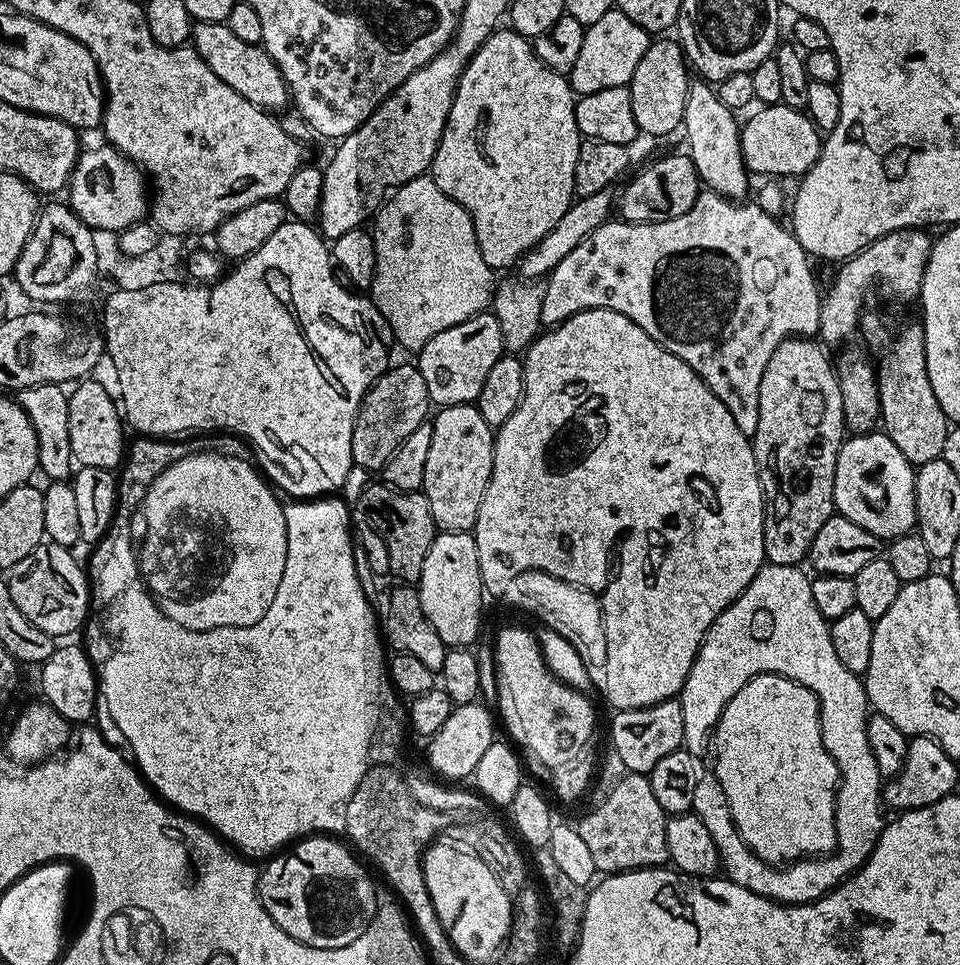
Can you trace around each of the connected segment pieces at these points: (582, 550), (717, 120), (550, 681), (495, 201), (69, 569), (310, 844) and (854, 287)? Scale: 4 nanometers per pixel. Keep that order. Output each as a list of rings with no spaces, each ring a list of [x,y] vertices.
[[[595,308],[579,312],[566,318],[562,323],[541,331],[523,353],[522,363],[524,366],[524,394],[521,396],[520,405],[516,407],[514,414],[510,414],[510,418],[506,418],[506,422],[501,428],[495,429],[492,442],[492,477],[486,486],[486,494],[482,498],[482,506],[478,510],[474,529],[476,545],[478,546],[478,566],[484,579],[484,587],[489,593],[500,594],[515,575],[522,574],[523,571],[545,571],[546,574],[557,576],[568,583],[576,584],[580,588],[587,588],[598,594],[601,610],[604,612],[606,632],[606,662],[602,669],[604,696],[613,704],[611,707],[616,710],[645,708],[663,700],[679,697],[686,678],[690,674],[690,666],[694,666],[694,658],[698,654],[710,626],[718,618],[718,614],[722,614],[722,610],[731,606],[746,590],[746,586],[750,586],[750,582],[756,577],[758,570],[763,568],[766,563],[764,558],[764,491],[760,485],[760,475],[751,439],[746,434],[742,434],[742,430],[738,430],[730,410],[726,410],[726,406],[722,406],[722,402],[709,390],[706,382],[702,382],[702,378],[698,378],[698,374],[694,374],[694,370],[690,370],[690,366],[686,366],[686,362],[682,362],[682,358],[670,354],[670,350],[666,350],[661,344],[654,342],[654,338],[650,338],[650,334],[646,334],[646,330],[642,330],[642,326],[630,322],[630,318],[626,318],[626,314],[618,314],[614,310]]]
[[[702,78],[689,83],[684,111],[683,132],[688,136],[688,155],[694,162],[701,183],[712,192],[733,202],[743,201],[748,192],[750,173],[745,166],[741,150],[740,124],[735,111],[728,108],[717,96],[715,87]]]
[[[524,628],[502,629],[496,636],[494,655],[498,709],[500,708],[501,714],[504,715],[504,724],[513,736],[511,739],[521,749],[529,748],[548,770],[562,766],[563,763],[568,763],[583,753],[589,747],[588,739],[596,728],[596,712],[583,691],[564,684],[549,670],[537,640],[537,633],[532,630],[527,632]]]
[[[497,30],[493,32],[486,42],[472,55],[472,61],[464,68],[464,73],[460,75],[460,81],[454,94],[454,102],[450,106],[448,121],[444,127],[442,138],[438,142],[438,150],[432,159],[430,175],[432,181],[454,202],[458,202],[467,210],[472,219],[474,234],[478,238],[478,250],[482,250],[482,258],[486,258],[486,266],[493,270],[508,268],[519,265],[520,259],[525,256],[532,247],[554,226],[558,226],[558,218],[566,214],[566,210],[572,205],[576,187],[574,186],[574,166],[578,162],[578,150],[582,139],[576,121],[577,97],[572,91],[569,77],[562,72],[550,70],[542,58],[538,58],[533,41],[527,36],[519,36],[517,32],[511,30]]]
[[[45,542],[26,554],[26,558],[13,566],[6,576],[14,606],[18,606],[18,610],[38,626],[38,630],[53,638],[71,637],[68,635],[79,624],[81,627],[85,623],[90,611],[90,581],[82,564],[72,555],[67,548]]]
[[[312,834],[301,838],[287,850],[273,855],[269,859],[273,860],[262,868],[258,876],[260,901],[266,914],[270,914],[270,918],[274,918],[276,925],[286,930],[290,938],[314,948],[341,948],[352,944],[354,938],[366,930],[378,907],[376,884],[371,874],[356,861],[357,853],[347,843],[339,844],[336,840],[339,839],[328,834]]]
[[[903,228],[891,232],[866,245],[857,256],[851,256],[837,267],[840,269],[837,270],[828,292],[826,288],[820,302],[818,336],[825,345],[840,344],[843,340],[857,335],[862,309],[865,307],[864,299],[867,298],[868,292],[875,290],[876,284],[880,287],[881,294],[892,300],[915,301],[919,297],[926,262],[934,241],[928,234],[922,228]]]

